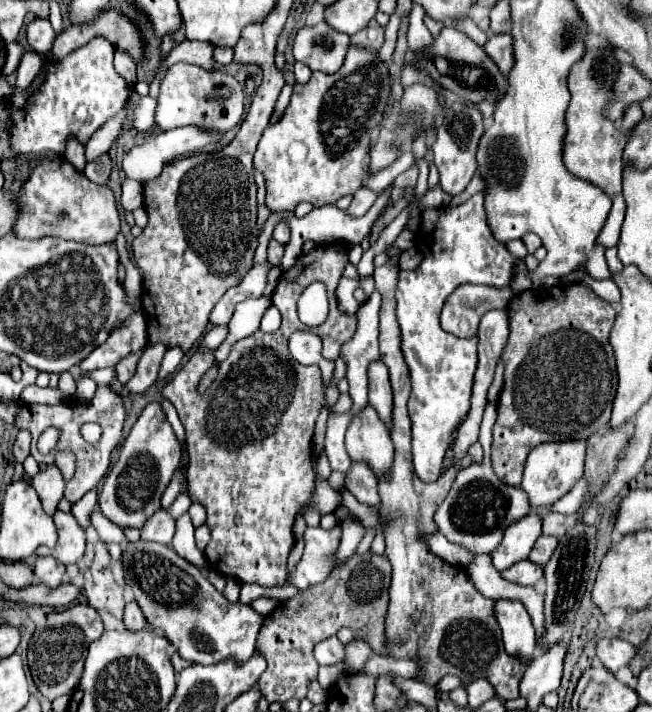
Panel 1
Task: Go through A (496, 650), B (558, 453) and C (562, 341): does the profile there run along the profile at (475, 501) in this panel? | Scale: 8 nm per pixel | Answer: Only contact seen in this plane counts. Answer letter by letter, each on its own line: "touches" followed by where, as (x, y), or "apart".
A: touches (446, 494)
B: touches (526, 495)
C: touches (491, 451)

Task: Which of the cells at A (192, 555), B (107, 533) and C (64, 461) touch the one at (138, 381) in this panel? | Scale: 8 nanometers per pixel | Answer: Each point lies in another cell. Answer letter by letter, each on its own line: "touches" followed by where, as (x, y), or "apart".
A: apart
B: apart
C: apart

